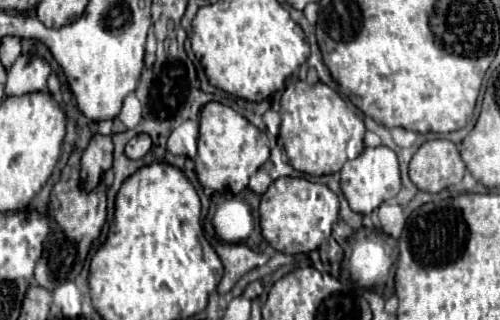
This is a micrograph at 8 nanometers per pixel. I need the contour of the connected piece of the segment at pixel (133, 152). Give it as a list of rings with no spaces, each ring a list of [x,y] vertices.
[[[139,133],[139,135],[135,135],[135,137],[125,145],[125,155],[127,155],[129,159],[139,159],[139,157],[143,157],[149,149],[151,149],[151,137],[145,135],[145,133]]]

